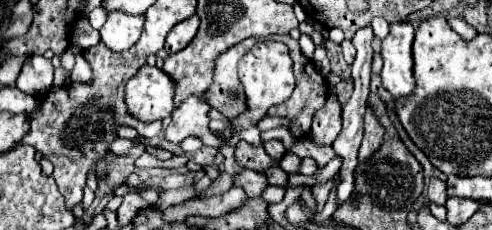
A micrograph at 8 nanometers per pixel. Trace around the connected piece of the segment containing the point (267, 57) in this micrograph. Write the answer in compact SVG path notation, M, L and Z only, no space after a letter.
M262 41L256 43L242 59L240 59L240 81L246 91L246 111L240 117L228 119L232 125L232 133L238 133L246 127L254 127L260 119L266 117L268 109L287 100L294 90L293 61L288 55L288 47L278 41Z

